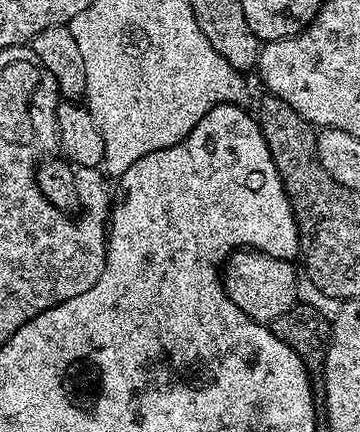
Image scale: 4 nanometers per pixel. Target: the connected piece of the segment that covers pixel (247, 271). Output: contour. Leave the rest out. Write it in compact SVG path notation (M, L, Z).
M237 250L231 253L222 265L222 279L229 302L251 320L257 320L261 326L278 318L278 314L286 314L286 310L298 303L297 275L298 268L293 261L270 258L270 254L262 254L255 250Z

